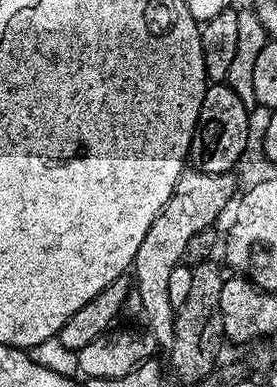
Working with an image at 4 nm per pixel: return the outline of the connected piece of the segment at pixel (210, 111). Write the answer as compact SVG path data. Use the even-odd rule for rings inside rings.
M210 84L204 92L200 116L194 121L194 134L188 139L189 165L200 172L228 174L242 158L250 142L250 114L246 102L230 84Z

